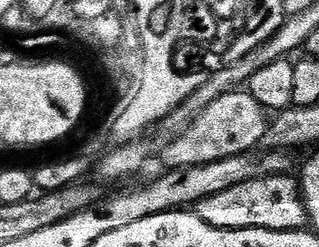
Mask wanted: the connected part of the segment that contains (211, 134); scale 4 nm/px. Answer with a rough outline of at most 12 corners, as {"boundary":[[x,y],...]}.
{"boundary":[[247,90],[214,98],[165,146],[168,168],[259,149],[269,113]]}

